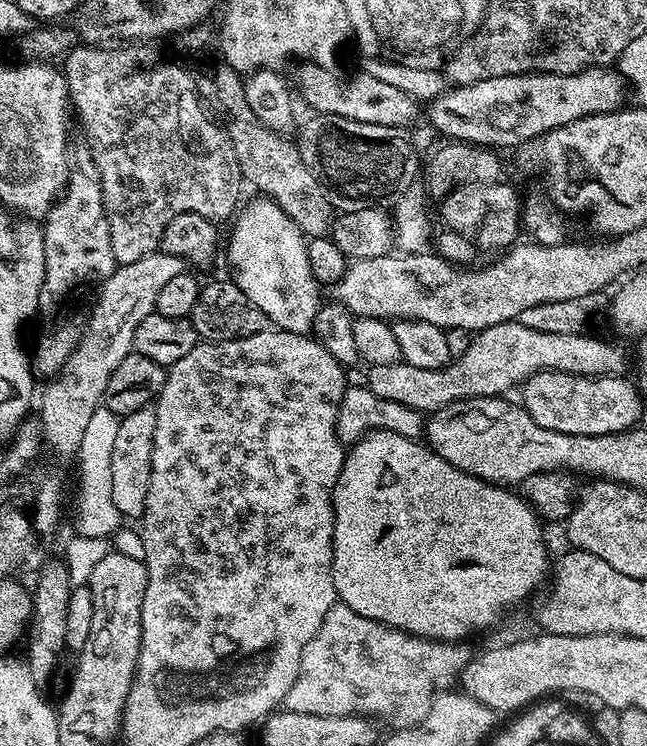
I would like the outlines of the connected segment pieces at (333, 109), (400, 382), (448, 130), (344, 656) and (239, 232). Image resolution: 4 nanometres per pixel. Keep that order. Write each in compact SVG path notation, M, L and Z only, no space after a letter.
M303 63L299 68L300 74L300 96L313 109L316 114L325 116L341 116L350 118L354 122L370 122L374 126L390 126L391 128L407 129L407 124L412 124L420 116L421 105L413 96L406 94L406 90L398 90L395 86L389 86L388 83L382 82L379 78L370 78L363 74L352 76L349 80L339 80L335 76L335 71L329 68L323 68L318 64Z
M519 319L484 328L471 337L466 352L445 368L422 370L403 362L373 364L366 372L366 387L379 398L400 402L421 414L431 414L450 402L470 396L499 396L512 387L523 385L539 372L565 372L575 376L624 376L630 368L630 356L608 340L595 340L589 334L546 334L530 330Z
M606 66L586 68L574 75L549 72L500 75L447 89L431 101L430 120L447 139L494 150L533 141L550 129L578 118L619 111L625 105L628 82L619 71Z
M338 602L328 611L314 638L306 642L296 681L284 695L283 707L290 712L319 716L359 714L380 722L389 720L397 729L407 728L425 718L438 692L449 691L459 681L470 661L468 646L464 642L425 640L423 636L411 636L400 628L387 628Z
M256 199L260 200L252 200L248 205L245 203L235 217L236 225L233 226L232 237L228 240L228 260L232 263L231 279L240 287L242 294L246 294L246 298L250 298L250 302L254 302L258 310L262 310L269 325L279 328L282 332L311 333L311 328L316 324L316 315L320 312L322 288L316 283L314 270L310 268L308 240L286 214L286 210L279 208L273 200Z

